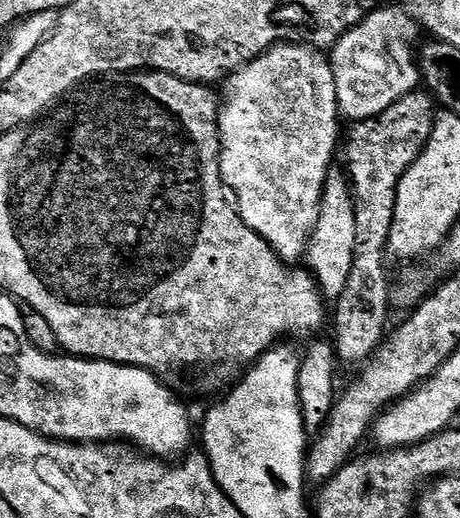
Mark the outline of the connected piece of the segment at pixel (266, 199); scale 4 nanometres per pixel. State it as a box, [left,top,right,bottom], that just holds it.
[218,42,340,262]

